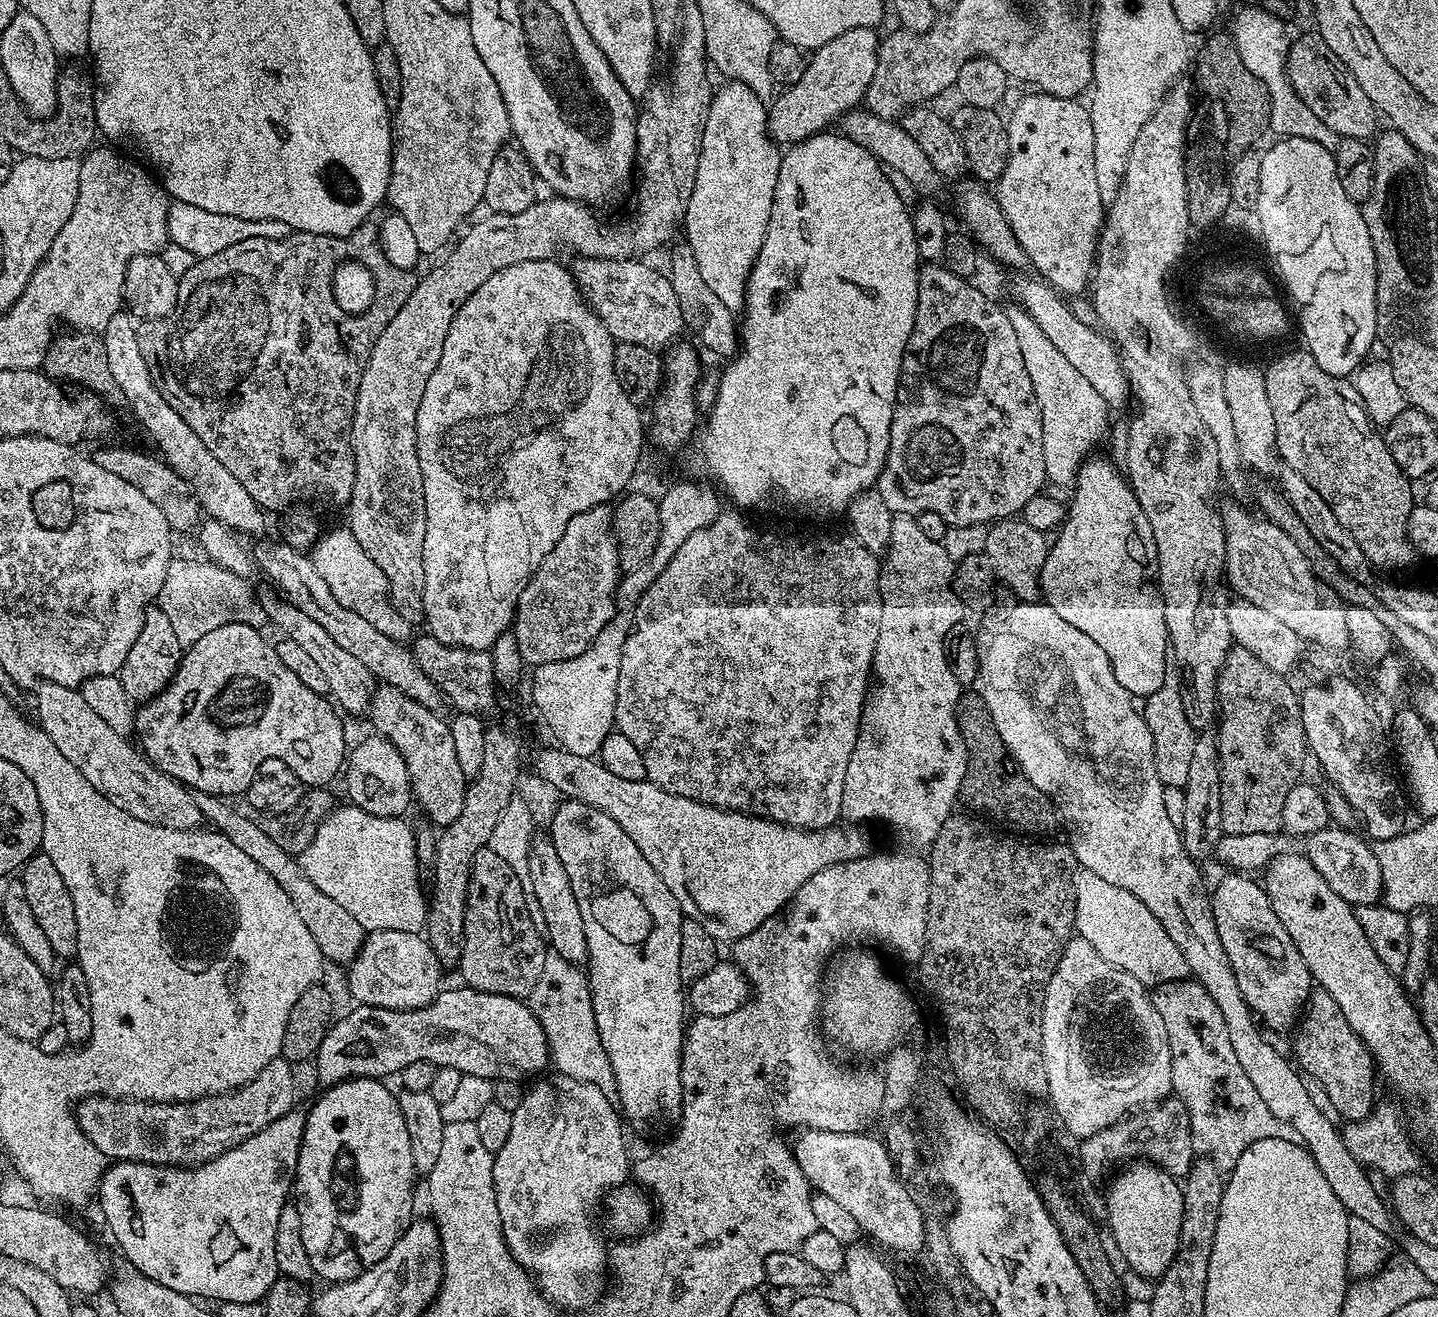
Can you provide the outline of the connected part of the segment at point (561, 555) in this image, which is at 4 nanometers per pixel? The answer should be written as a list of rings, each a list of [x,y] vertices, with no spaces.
[[[599,504],[582,514],[574,514],[574,518],[566,522],[566,530],[562,538],[558,538],[554,550],[544,556],[542,566],[538,566],[538,570],[522,590],[514,617],[514,631],[525,665],[562,662],[582,654],[590,646],[590,642],[598,638],[602,626],[606,626],[615,614],[616,593],[622,569],[618,546],[612,533],[612,514],[613,509],[608,504]]]

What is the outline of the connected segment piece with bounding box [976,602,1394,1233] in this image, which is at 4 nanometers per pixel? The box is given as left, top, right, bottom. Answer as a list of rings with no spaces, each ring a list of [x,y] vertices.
[[[1016,602],[1011,607],[993,611],[988,615],[983,617],[983,619],[985,618],[984,633],[979,633],[976,636],[976,644],[980,648],[979,679],[982,684],[984,680],[982,695],[986,706],[990,710],[990,718],[998,730],[1002,742],[1008,747],[1008,752],[1012,755],[1016,765],[1026,774],[1026,778],[1030,778],[1030,782],[1034,782],[1034,786],[1038,786],[1040,793],[1055,805],[1058,812],[1058,807],[1060,807],[1060,812],[1064,815],[1065,822],[1068,823],[1068,837],[1066,837],[1066,840],[1072,849],[1072,853],[1076,855],[1077,865],[1085,872],[1098,874],[1098,878],[1103,878],[1104,881],[1110,882],[1110,886],[1122,886],[1122,890],[1134,894],[1134,898],[1138,898],[1138,902],[1142,902],[1142,906],[1146,906],[1146,910],[1150,910],[1150,914],[1154,914],[1154,918],[1158,918],[1158,922],[1162,922],[1162,930],[1166,930],[1166,934],[1170,934],[1170,938],[1174,941],[1174,946],[1178,946],[1178,950],[1182,950],[1182,958],[1186,958],[1186,966],[1191,979],[1202,985],[1206,990],[1206,994],[1210,994],[1210,998],[1214,998],[1218,1010],[1222,1010],[1222,1018],[1226,1022],[1226,1030],[1230,1033],[1230,1046],[1234,1046],[1234,1054],[1238,1057],[1238,1066],[1242,1066],[1242,1070],[1246,1070],[1246,1078],[1250,1078],[1250,1083],[1254,1086],[1254,1090],[1258,1090],[1258,1098],[1262,1098],[1262,1102],[1266,1102],[1266,1110],[1270,1110],[1270,1114],[1274,1114],[1274,1118],[1278,1118],[1282,1122],[1294,1126],[1294,1130],[1298,1130],[1299,1143],[1303,1144],[1305,1150],[1314,1158],[1314,1162],[1318,1162],[1318,1170],[1322,1170],[1322,1175],[1326,1178],[1326,1183],[1330,1186],[1330,1190],[1334,1190],[1335,1196],[1338,1197],[1338,1202],[1342,1202],[1342,1206],[1348,1211],[1349,1216],[1362,1218],[1363,1221],[1373,1225],[1375,1229],[1391,1233],[1393,1231],[1392,1224],[1394,1225],[1394,1213],[1386,1203],[1385,1197],[1383,1200],[1380,1197],[1379,1190],[1372,1185],[1371,1178],[1373,1179],[1373,1177],[1370,1175],[1369,1169],[1358,1163],[1354,1158],[1354,1154],[1350,1154],[1350,1150],[1346,1150],[1346,1142],[1341,1129],[1332,1125],[1333,1117],[1327,1111],[1324,1113],[1316,1105],[1316,1100],[1312,1097],[1311,1090],[1304,1085],[1306,1083],[1305,1077],[1297,1071],[1293,1061],[1289,1057],[1288,1061],[1267,1040],[1269,1037],[1262,1031],[1257,1017],[1246,1002],[1246,998],[1242,998],[1242,990],[1238,990],[1238,978],[1234,978],[1234,966],[1230,966],[1230,958],[1226,958],[1226,950],[1222,950],[1222,938],[1218,938],[1218,926],[1214,922],[1210,888],[1204,885],[1204,876],[1200,873],[1201,865],[1187,853],[1186,846],[1183,844],[1181,829],[1178,827],[1173,813],[1166,810],[1166,802],[1164,801],[1165,787],[1164,783],[1158,778],[1158,770],[1156,769],[1154,738],[1146,726],[1137,701],[1122,686],[1122,682],[1118,682],[1118,678],[1114,678],[1114,666],[1110,662],[1110,658],[1106,658],[1106,650],[1102,650],[1102,646],[1098,646],[1098,642],[1094,642],[1094,638],[1088,637],[1087,634],[1082,634],[1082,630],[1077,630],[1074,626],[1070,626],[1070,622],[1065,622],[1049,604],[1043,602],[1035,604]]]

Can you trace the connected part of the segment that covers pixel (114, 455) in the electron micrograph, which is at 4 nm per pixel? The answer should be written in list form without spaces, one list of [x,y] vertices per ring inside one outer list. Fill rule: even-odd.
[[[100,448],[96,453],[91,453],[90,458],[98,466],[102,466],[102,470],[115,474],[117,478],[122,478],[125,482],[130,482],[130,486],[135,486],[145,498],[150,498],[150,502],[154,502],[154,506],[162,510],[173,532],[188,534],[201,523],[202,509],[200,501],[192,491],[192,485],[178,475],[168,465],[167,460],[159,455],[147,456],[136,448]]]

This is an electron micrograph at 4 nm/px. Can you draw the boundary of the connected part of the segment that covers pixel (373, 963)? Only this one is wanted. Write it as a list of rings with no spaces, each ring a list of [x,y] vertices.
[[[374,932],[365,939],[360,953],[347,965],[348,988],[357,1005],[366,1008],[385,1008],[405,1012],[411,1008],[424,1008],[432,1003],[442,991],[440,972],[442,965],[436,951],[423,935],[415,932]]]

